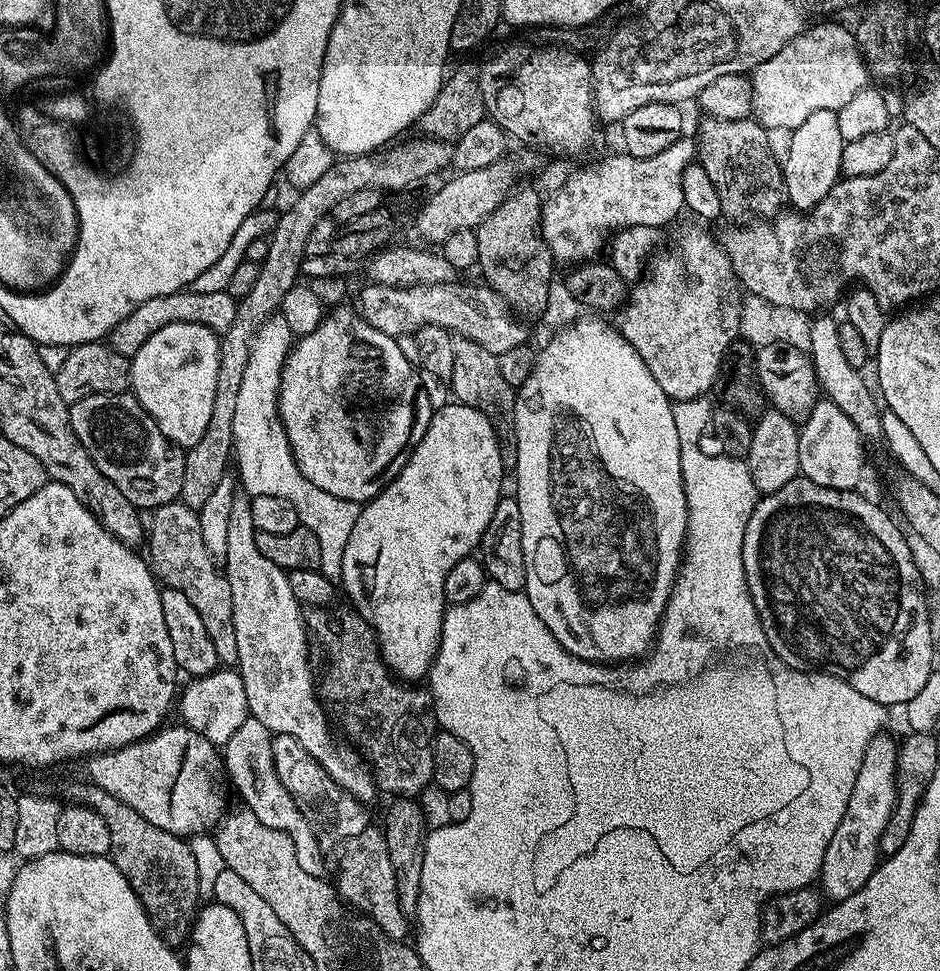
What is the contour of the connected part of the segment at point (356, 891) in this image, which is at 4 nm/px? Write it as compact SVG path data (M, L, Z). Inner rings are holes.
M369 826L356 836L347 837L344 841L344 854L341 856L341 868L344 877L348 878L348 886L344 896L347 903L352 903L359 911L369 914L371 918L381 923L386 931L394 934L396 939L404 940L408 935L409 919L399 906L395 878L386 869L386 844L383 831L376 826Z

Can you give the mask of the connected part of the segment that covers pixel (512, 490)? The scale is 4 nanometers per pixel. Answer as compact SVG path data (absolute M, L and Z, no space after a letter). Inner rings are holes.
M456 338L454 346L453 376L450 381L450 392L459 403L478 410L487 420L492 422L492 429L496 431L496 438L500 442L500 457L504 463L505 471L502 492L505 496L516 494L516 427L514 426L514 410L516 409L517 389L502 378L498 371L498 358L490 354L478 342L470 342L463 338Z

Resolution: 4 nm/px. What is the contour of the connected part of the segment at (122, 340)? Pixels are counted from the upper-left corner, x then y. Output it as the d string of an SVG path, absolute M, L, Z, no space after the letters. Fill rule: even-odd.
M187 288L174 294L163 295L159 298L144 302L134 312L128 315L110 334L110 343L117 352L126 357L133 357L145 340L158 330L176 323L192 323L203 325L216 335L224 335L233 325L236 317L237 301L225 290L208 290L202 292L199 288Z

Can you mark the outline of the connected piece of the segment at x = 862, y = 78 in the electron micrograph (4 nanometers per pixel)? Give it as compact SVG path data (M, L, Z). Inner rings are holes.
M816 24L813 28L805 27L774 58L762 62L750 76L750 104L754 109L754 116L759 123L769 130L786 128L793 130L802 125L814 110L832 110L838 112L846 106L859 91L869 87L869 65L861 55L860 47L856 44L855 35L848 32L840 24Z

